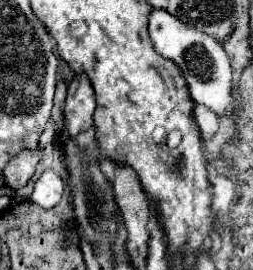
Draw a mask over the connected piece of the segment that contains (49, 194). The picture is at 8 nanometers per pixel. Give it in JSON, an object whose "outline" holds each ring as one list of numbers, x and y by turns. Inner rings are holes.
{"outline":[[46,169,42,173,42,177,36,181,36,187,34,187,34,193,30,199,34,203,38,203,42,209,50,209,60,203,62,195,64,195,62,177,54,169]]}

